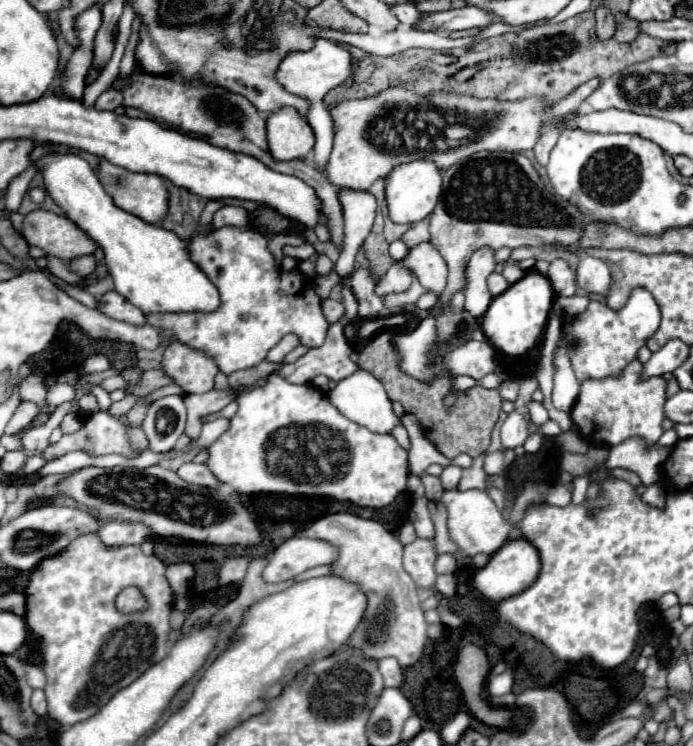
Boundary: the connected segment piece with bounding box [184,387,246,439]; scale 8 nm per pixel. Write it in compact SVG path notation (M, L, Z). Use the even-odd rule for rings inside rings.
M246 387L240 389L228 389L228 391L208 391L202 395L186 395L186 409L188 409L188 423L186 423L186 435L190 439L198 437L200 427L202 427L202 417L220 411L224 405L228 405L240 391L244 391Z

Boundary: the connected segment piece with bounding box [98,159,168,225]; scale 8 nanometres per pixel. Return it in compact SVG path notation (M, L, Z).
M100 159L100 169L98 169L98 179L104 187L104 191L112 197L114 205L140 217L142 221L150 225L158 225L162 221L162 215L166 215L166 199L168 199L168 189L164 185L164 179L160 175L152 173L134 173L126 171L124 167L116 167L108 163L106 159Z

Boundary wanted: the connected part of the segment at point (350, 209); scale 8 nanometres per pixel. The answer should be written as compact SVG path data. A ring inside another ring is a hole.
M348 187L338 189L338 199L344 215L344 245L338 261L334 263L334 271L342 281L346 281L354 271L358 249L372 229L376 217L376 199L368 191L350 191Z

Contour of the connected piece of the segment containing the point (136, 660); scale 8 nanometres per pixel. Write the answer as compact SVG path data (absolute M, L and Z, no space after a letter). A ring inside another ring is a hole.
M80 535L78 539L74 539L62 553L54 555L54 557L46 557L42 563L38 563L38 567L32 571L30 575L30 585L26 587L26 623L32 629L32 633L36 635L36 657L34 663L42 667L42 671L46 673L46 701L48 701L48 717L58 721L62 727L70 727L74 723L80 723L82 719L88 719L90 715L94 715L94 711L102 709L102 703L110 701L110 695L114 695L114 691L120 691L122 687L128 687L130 683L134 683L134 679L138 679L138 675L146 673L154 663L160 663L166 655L168 655L168 633L170 633L170 613L174 609L174 591L166 579L166 565L158 559L158 557L148 557L142 553L142 549L138 545L128 545L128 547L106 547L100 543L98 535ZM126 587L136 587L140 589L140 593L146 599L146 607L142 611L136 613L122 613L116 609L116 597L120 591L124 591Z

